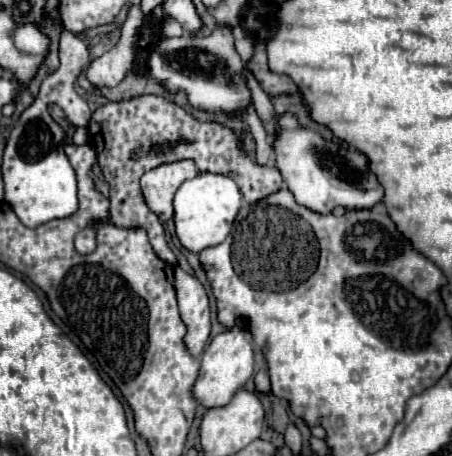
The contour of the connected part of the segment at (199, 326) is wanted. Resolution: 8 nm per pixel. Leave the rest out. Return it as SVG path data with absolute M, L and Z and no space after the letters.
M175 267L175 291L181 319L187 325L185 345L191 351L191 355L199 357L211 331L211 311L207 291L197 277L185 273L181 267Z

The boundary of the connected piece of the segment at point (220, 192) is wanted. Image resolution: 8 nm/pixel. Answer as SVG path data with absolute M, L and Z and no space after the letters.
M199 173L191 181L185 181L175 193L175 233L181 245L189 251L201 253L207 247L225 241L231 225L241 207L241 191L237 183L227 175Z

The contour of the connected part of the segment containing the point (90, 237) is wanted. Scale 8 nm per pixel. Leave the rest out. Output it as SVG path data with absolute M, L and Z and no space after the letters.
M83 229L77 237L75 237L75 249L83 255L91 253L95 249L95 229Z

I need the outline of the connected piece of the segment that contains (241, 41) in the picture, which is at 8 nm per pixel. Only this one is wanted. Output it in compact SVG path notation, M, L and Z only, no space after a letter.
M237 25L235 29L233 29L233 35L235 35L235 47L237 47L237 53L241 55L241 59L243 59L243 63L253 55L253 43L251 43L251 39L247 37L247 33Z

